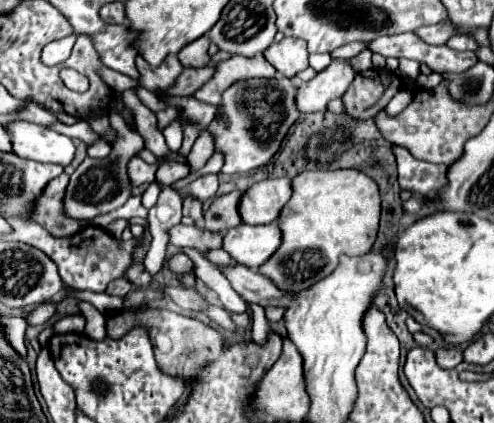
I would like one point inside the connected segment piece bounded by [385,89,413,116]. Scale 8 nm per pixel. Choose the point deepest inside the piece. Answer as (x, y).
(403, 98)

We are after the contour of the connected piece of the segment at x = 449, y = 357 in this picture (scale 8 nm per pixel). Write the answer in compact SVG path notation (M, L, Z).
M450 345L450 347L442 347L436 351L436 361L440 367L444 369L452 369L462 361L462 347L458 345Z

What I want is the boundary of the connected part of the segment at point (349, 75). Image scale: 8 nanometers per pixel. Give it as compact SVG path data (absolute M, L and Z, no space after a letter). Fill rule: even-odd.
M332 61L312 81L300 85L296 93L296 109L300 113L326 111L328 101L342 97L354 77L356 71L346 61Z

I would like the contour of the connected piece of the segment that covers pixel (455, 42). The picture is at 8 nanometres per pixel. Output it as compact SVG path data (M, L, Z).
M452 35L450 37L450 41L446 43L446 47L450 47L450 49L456 49L456 51L466 51L466 49L470 49L470 51L476 51L478 49L478 45L476 45L476 41L472 41L472 39L468 39L466 35Z

